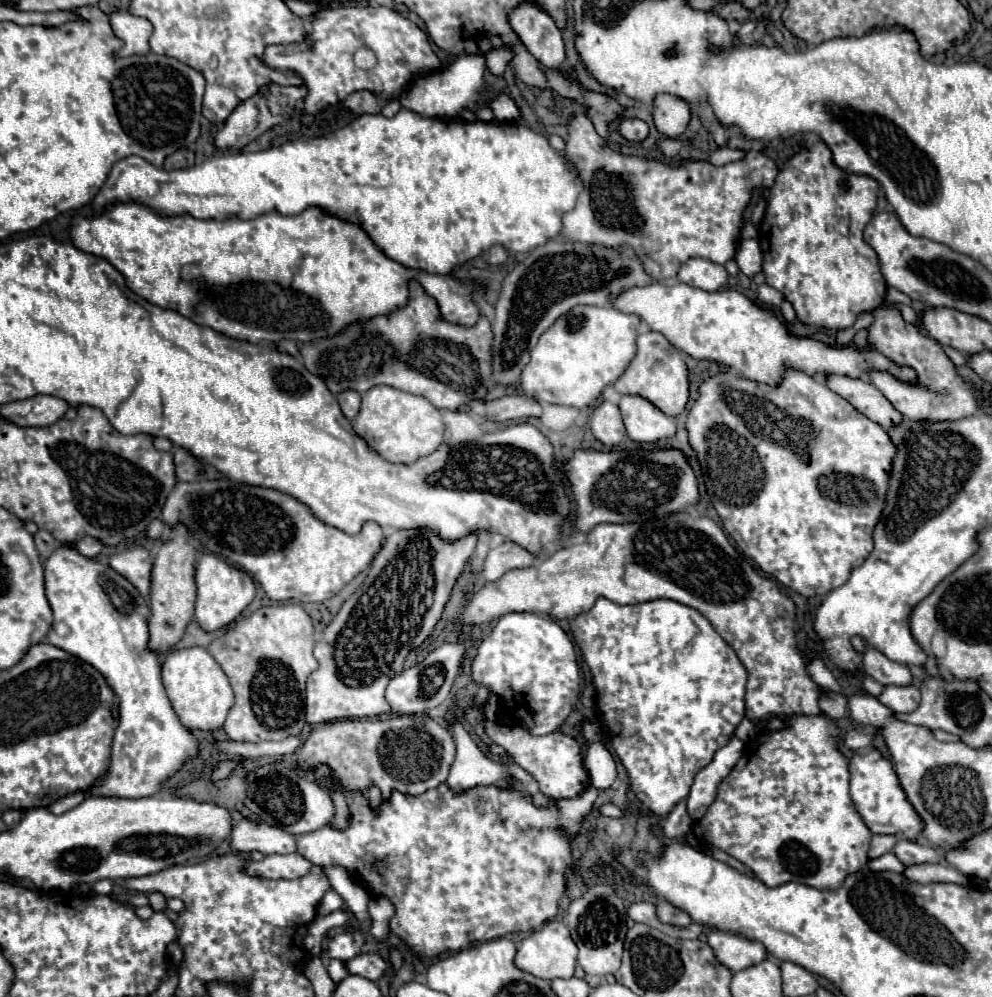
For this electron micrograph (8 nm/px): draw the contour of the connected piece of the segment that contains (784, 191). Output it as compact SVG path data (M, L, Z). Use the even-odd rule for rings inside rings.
M823 141L803 147L783 163L767 195L765 215L759 225L759 239L769 243L769 249L763 249L763 273L767 285L783 293L783 297L793 305L799 321L817 327L845 329L855 323L855 317L861 311L873 311L883 305L887 285L879 271L875 251L863 239L863 229L877 207L877 193L879 183L875 179L835 167L831 151Z

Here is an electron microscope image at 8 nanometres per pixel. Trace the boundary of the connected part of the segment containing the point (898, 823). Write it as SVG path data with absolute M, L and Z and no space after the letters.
M871 749L867 755L855 755L849 761L849 773L851 773L851 799L863 817L865 825L873 833L905 833L911 841L917 841L921 835L921 819L913 805L907 801L897 775L893 771L893 763L883 759L879 751Z

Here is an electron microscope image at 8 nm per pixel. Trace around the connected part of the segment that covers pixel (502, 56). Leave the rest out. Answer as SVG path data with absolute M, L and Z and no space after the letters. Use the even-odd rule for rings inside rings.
M507 47L493 49L493 51L489 51L489 53L485 55L485 65L487 65L487 69L489 69L493 75L503 75L503 71L505 71L507 63L511 61L511 57L513 57L513 53L511 53L511 49L507 49Z

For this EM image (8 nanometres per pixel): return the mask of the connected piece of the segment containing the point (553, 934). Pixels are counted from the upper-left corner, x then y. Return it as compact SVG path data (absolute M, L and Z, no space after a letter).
M553 919L553 921L545 923L539 931L531 933L529 937L525 937L521 941L521 947L517 949L517 955L515 955L515 965L521 971L527 971L539 979L547 979L547 981L553 981L557 977L569 979L569 977L573 977L573 971L577 965L575 941L571 939L571 935L563 923Z

